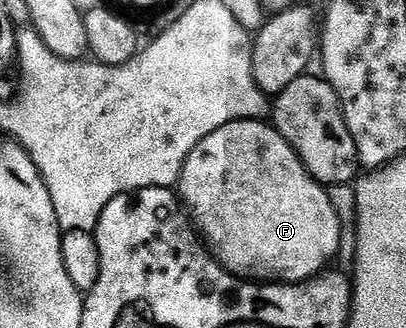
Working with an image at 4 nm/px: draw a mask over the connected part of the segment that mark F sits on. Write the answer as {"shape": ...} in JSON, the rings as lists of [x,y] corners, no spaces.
{"shape":[[[229,121],[220,131],[212,131],[208,139],[204,139],[188,155],[188,159],[182,168],[182,174],[176,186],[180,194],[181,204],[188,214],[189,220],[196,226],[201,240],[210,250],[215,261],[222,268],[227,269],[234,277],[240,277],[255,283],[293,283],[295,281],[307,281],[310,277],[316,277],[327,268],[329,261],[333,262],[338,256],[340,247],[340,219],[336,219],[336,211],[332,211],[332,203],[328,199],[326,189],[314,176],[302,165],[302,160],[296,155],[296,151],[288,142],[278,134],[273,124],[261,121]]]}

